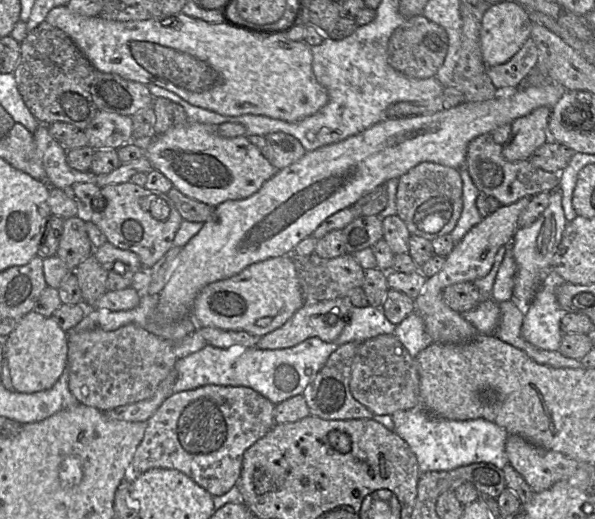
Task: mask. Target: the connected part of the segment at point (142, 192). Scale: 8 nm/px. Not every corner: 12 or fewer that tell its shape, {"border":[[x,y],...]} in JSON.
{"border":[[128,181],[101,187],[94,223],[151,268],[184,219],[167,193]]}

